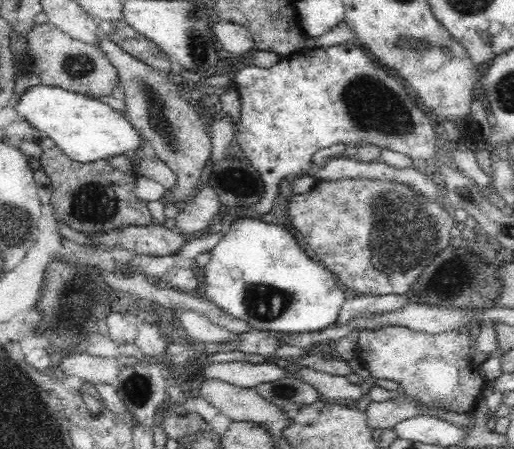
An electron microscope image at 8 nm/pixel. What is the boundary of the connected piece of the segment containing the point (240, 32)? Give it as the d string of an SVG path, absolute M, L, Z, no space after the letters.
M217 20L213 32L223 54L245 54L255 50L253 35L240 24Z

